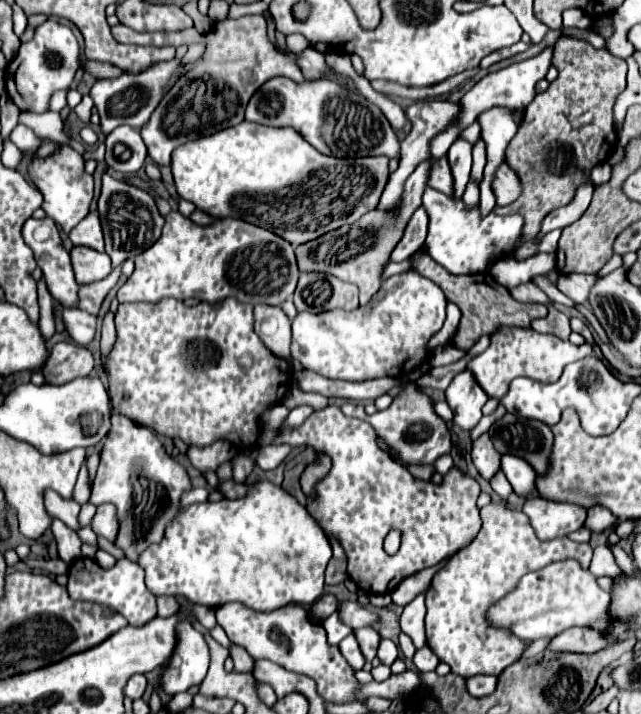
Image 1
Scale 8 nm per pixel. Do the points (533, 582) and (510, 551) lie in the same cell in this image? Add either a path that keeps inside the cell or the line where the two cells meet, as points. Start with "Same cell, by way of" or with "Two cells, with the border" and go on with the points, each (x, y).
Two cells, with the border (487, 612), (492, 605), (495, 605), (508, 593), (514, 591), (522, 577), (532, 571), (539, 571), (549, 564), (568, 559), (576, 560), (587, 570)

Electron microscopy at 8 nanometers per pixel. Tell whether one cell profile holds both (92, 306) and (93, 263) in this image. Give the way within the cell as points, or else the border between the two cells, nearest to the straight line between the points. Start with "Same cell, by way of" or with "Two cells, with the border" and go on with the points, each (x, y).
Two cells, with the border (79, 284), (101, 281), (102, 279), (105, 279), (106, 277), (108, 277), (108, 275), (110, 275), (110, 273), (113, 271), (113, 268)

